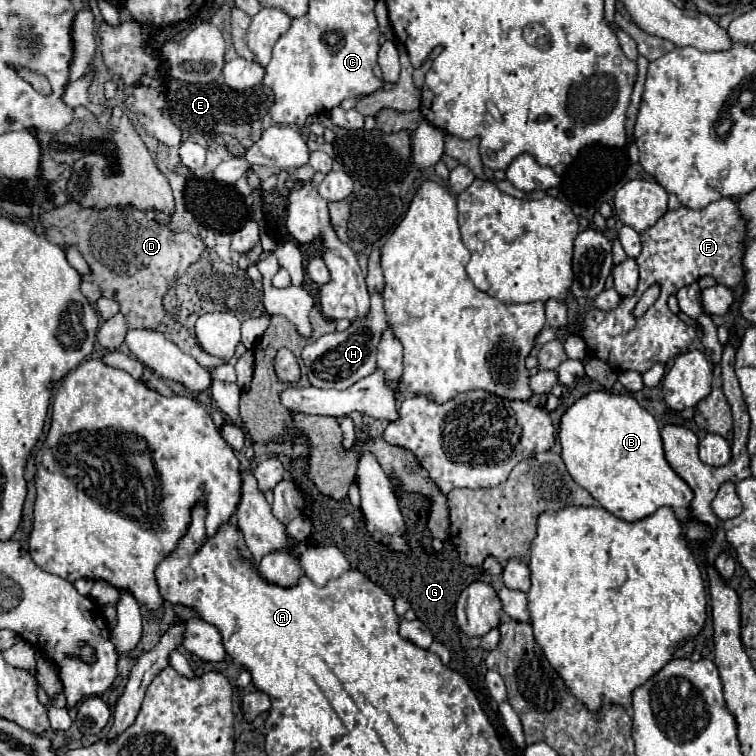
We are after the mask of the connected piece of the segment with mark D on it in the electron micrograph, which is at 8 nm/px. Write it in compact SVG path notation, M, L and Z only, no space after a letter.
M67 201L65 205L53 207L51 213L41 215L41 221L45 225L45 237L51 243L59 247L79 247L81 255L91 267L91 275L87 277L87 281L95 281L105 297L113 297L121 305L121 313L125 315L129 327L147 327L153 331L161 331L183 353L195 357L197 363L205 369L223 363L205 353L199 347L195 335L187 327L183 327L171 313L167 313L161 303L167 287L175 279L179 279L191 263L201 259L205 251L205 243L201 237L195 237L189 231L175 233L167 225L149 219L145 211L137 211L131 205L111 205L105 209L95 209L81 207L75 201Z

